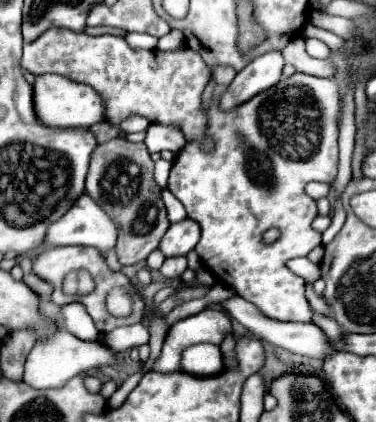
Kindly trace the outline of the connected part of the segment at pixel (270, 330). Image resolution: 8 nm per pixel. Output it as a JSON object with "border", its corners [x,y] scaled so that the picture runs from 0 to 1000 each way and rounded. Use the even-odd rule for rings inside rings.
{"border":[[[633,701],[585,716],[585,725],[590,725],[622,758],[633,758],[654,782],[665,782],[681,801],[691,801],[691,806],[702,806],[702,810],[718,810],[718,815],[734,815],[734,820],[745,820],[745,825],[761,825],[761,829],[771,829],[771,834],[782,834],[782,839],[809,839],[809,844],[830,844],[830,848],[862,853],[862,848],[872,848],[878,839],[894,834],[888,820],[883,820],[883,815],[872,810],[872,801],[862,796],[862,787],[856,787],[846,773],[835,773],[830,763],[819,763],[819,768],[793,768],[793,763],[729,763],[729,758],[707,754],[702,744],[691,744],[691,735],[686,735],[681,725],[670,725],[665,716],[654,716],[649,706],[633,706]]]}

